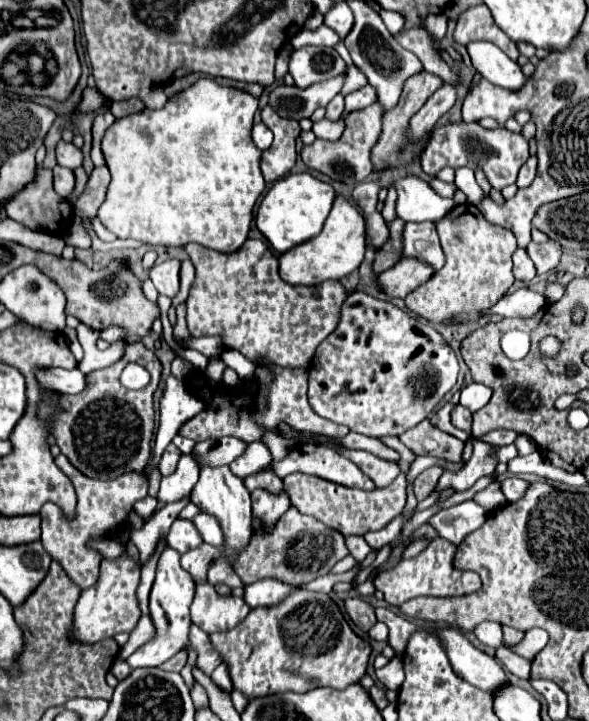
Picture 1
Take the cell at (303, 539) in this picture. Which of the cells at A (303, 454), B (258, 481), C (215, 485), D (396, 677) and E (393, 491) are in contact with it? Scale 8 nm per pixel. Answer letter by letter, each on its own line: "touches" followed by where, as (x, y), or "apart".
A: apart
B: apart
C: touches (247, 541)
D: apart
E: touches (318, 519)

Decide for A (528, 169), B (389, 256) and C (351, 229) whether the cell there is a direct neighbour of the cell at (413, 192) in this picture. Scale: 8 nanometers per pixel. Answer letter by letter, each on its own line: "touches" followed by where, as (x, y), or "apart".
A: apart
B: touches (401, 219)
C: apart

